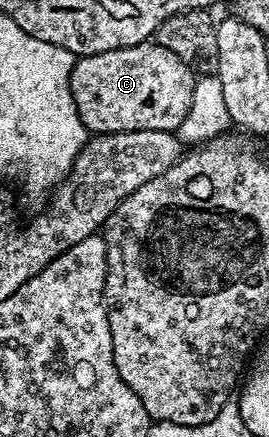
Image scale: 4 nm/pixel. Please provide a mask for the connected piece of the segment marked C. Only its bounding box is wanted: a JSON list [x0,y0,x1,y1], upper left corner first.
[68,42,197,134]

